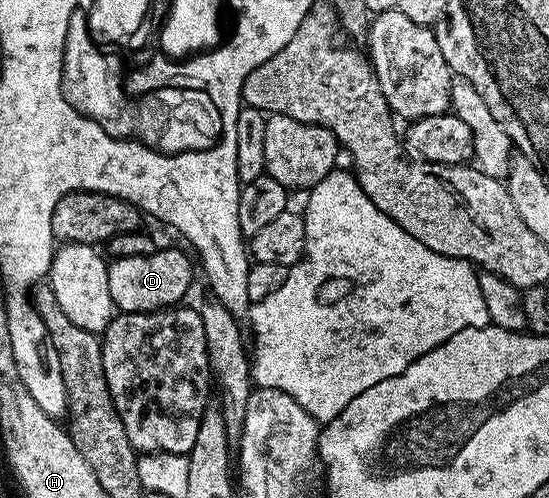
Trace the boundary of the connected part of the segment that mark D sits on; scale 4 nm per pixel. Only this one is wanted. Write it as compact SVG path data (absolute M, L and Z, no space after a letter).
M155 249L150 255L113 258L108 264L108 289L111 290L115 308L122 313L128 311L160 311L183 302L194 283L196 267L182 251Z

